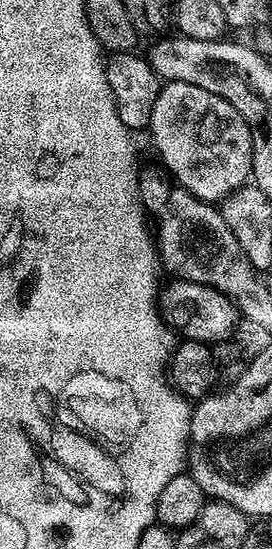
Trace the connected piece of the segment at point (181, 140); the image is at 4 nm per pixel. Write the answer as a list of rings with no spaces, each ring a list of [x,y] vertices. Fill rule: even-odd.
[[[166,82],[162,91],[156,96],[156,108],[152,108],[152,120],[148,135],[154,141],[158,154],[162,157],[161,165],[167,174],[181,189],[192,196],[211,204],[221,203],[233,190],[247,185],[252,174],[252,136],[250,125],[220,96],[196,88],[196,84],[183,82]]]

